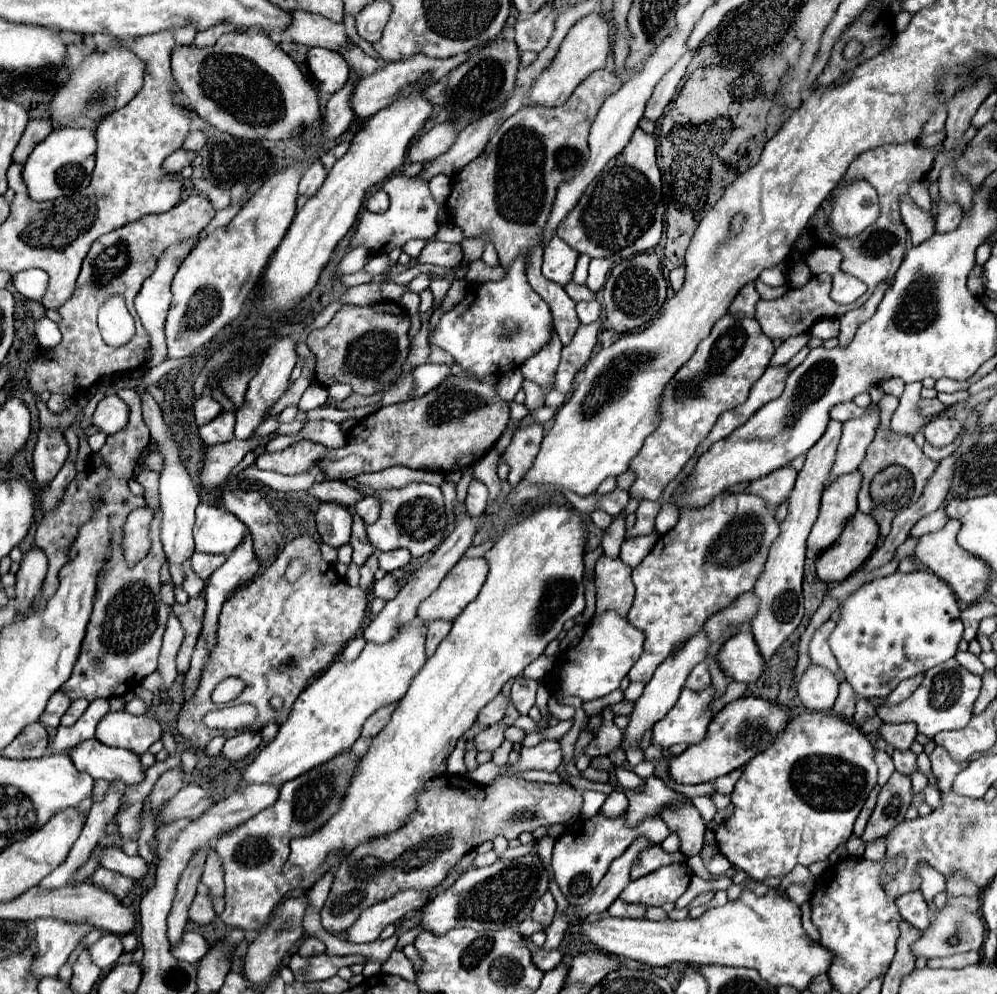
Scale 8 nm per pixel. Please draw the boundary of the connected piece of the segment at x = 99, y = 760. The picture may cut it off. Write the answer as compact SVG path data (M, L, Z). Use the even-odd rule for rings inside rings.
M97 739L81 743L69 751L69 757L79 771L87 771L93 779L123 781L127 787L139 785L145 779L145 767L139 755L127 749L107 747Z

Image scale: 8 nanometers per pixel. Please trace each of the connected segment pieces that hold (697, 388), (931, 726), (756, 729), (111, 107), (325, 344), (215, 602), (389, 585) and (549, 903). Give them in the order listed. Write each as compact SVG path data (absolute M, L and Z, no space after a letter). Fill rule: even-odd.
M727 313L713 325L711 335L701 341L695 355L665 387L661 399L661 425L645 439L645 445L631 461L631 469L637 473L637 479L629 489L631 497L660 501L661 509L655 522L655 531L659 535L670 531L679 519L677 507L661 498L663 489L693 457L697 445L709 435L717 417L747 401L751 387L765 373L773 351L773 341L761 331L753 317Z
M949 659L949 661L929 669L925 673L923 683L917 687L917 691L907 701L903 701L895 707L879 707L877 715L881 717L881 721L889 721L889 723L913 721L913 723L917 723L919 733L923 733L927 737L935 737L939 731L963 729L969 723L969 719L973 715L971 713L973 703L979 697L979 689L981 689L981 677L963 669L955 659Z
M741 697L733 703L727 703L711 721L705 741L687 747L679 757L669 759L669 775L677 783L707 783L717 777L723 777L739 767L743 767L757 753L767 749L779 733L791 721L791 711L783 705L771 703L761 697ZM773 733L773 739L771 739Z
M111 47L103 53L91 53L87 55L81 65L71 73L69 81L57 89L55 97L47 105L49 109L49 121L53 129L57 127L85 127L95 131L99 121L125 107L135 93L143 87L145 77L145 61L141 61L131 49L127 47Z
M373 303L367 307L357 307L357 305L343 305L335 317L331 319L329 325L315 329L307 337L309 349L317 357L317 367L315 367L315 379L321 385L333 385L333 383L349 383L355 393L359 395L373 395L387 385L395 383L401 375L401 363L405 361L409 353L409 329L411 329L411 319L405 313L405 309L397 303Z
M247 535L245 541L229 555L227 565L221 565L207 581L207 589L205 589L207 611L203 619L203 637L207 643L207 651L215 649L215 629L217 629L217 617L221 613L221 605L239 587L249 583L257 571L259 571L259 561L253 553L251 535Z
M387 573L381 581L375 581L373 593L375 593L375 597L381 597L381 599L389 601L401 591L401 587L403 587L403 583L399 579L395 579L391 573Z
M547 891L537 903L535 903L535 909L531 913L533 921L539 921L543 927L549 927L551 921L553 921L553 915L557 911L557 903L553 899L553 895Z

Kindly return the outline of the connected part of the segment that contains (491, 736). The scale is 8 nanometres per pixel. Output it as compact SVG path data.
M497 723L497 725L491 725L487 727L485 731L481 731L477 737L475 737L475 749L477 751L495 751L501 743L503 743L503 731L505 731L505 725L503 723Z

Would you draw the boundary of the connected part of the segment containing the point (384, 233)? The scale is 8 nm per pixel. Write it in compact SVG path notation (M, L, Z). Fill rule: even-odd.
M397 173L393 177L389 177L385 181L385 193L389 195L389 209L383 213L383 215L377 215L377 213L369 213L369 211L363 211L361 219L359 219L359 225L357 225L357 231L349 243L349 249L355 249L355 247L367 247L373 255L385 255L385 253L391 253L395 247L403 247L409 239L431 239L435 233L437 233L437 209L441 209L441 205L437 207L435 199L431 197L431 191L429 191L429 183L423 181L423 179L407 179L405 175Z

